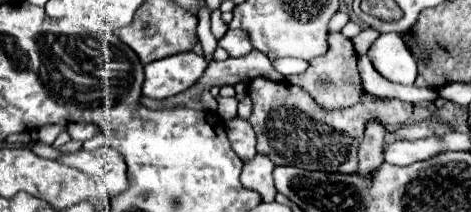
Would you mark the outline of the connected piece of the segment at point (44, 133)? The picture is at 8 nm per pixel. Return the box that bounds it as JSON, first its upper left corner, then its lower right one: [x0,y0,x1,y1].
[31,124,65,144]

